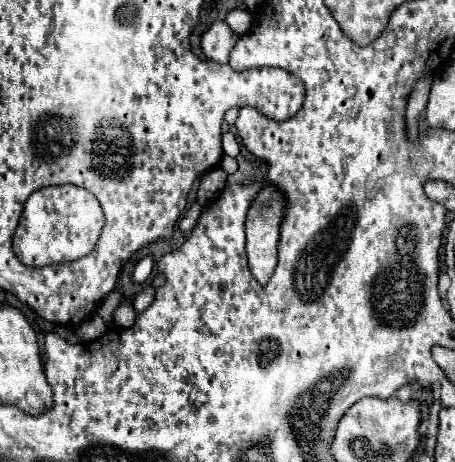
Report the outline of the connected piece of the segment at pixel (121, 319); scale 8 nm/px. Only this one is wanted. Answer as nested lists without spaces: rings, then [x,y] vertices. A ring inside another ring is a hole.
[[[120,305],[120,307],[114,311],[114,317],[112,317],[114,325],[116,325],[116,327],[122,327],[122,329],[134,325],[134,319],[136,319],[136,311],[134,311],[132,305]]]

